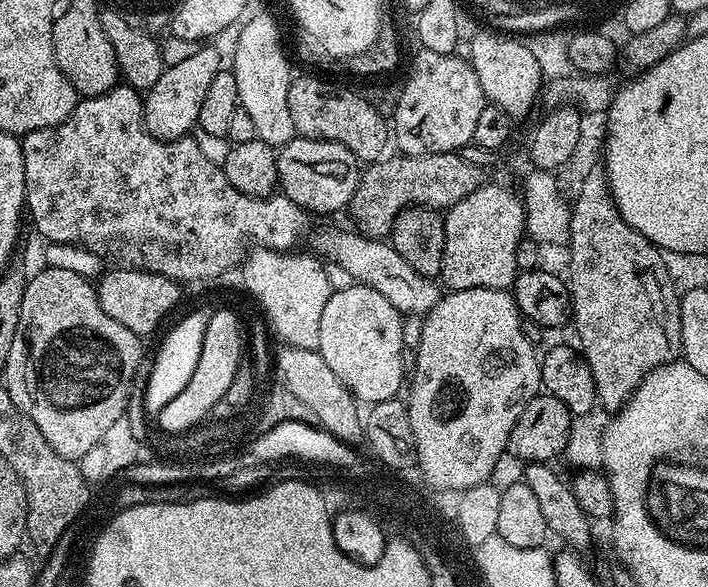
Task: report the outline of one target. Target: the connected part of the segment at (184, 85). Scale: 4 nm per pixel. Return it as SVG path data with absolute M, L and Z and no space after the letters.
M203 46L198 54L192 55L183 62L165 67L162 78L158 78L158 82L154 82L154 86L147 89L143 97L144 125L151 136L156 136L160 140L177 140L180 136L189 135L197 127L198 110L202 110L202 101L206 99L206 89L210 87L210 78L214 78L214 74L222 71L220 59L222 59L220 49L215 46Z

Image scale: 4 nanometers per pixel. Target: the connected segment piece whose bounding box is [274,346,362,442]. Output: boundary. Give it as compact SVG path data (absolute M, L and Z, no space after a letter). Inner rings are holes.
M305 348L279 349L274 367L282 377L297 401L304 403L312 411L311 419L325 432L331 432L333 436L345 442L356 442L362 436L362 412L358 407L358 401L350 389L340 381L326 366L326 358L322 358L319 350L306 350Z

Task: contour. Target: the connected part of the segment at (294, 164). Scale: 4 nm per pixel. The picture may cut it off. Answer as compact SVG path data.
M297 135L295 140L277 151L276 161L280 179L279 191L289 196L305 212L340 212L351 205L362 168L356 156L346 150L346 146L338 142L311 140Z

